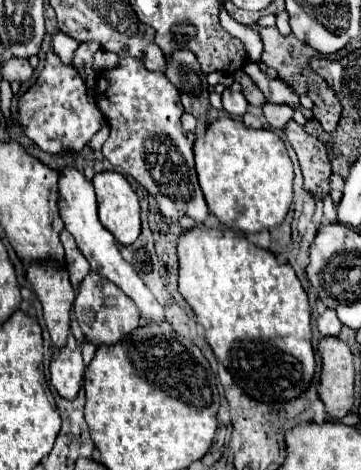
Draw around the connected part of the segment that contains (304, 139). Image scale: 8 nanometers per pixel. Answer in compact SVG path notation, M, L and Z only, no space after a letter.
M290 121L284 133L298 155L302 175L304 175L304 187L310 193L318 193L326 197L330 193L328 183L332 171L330 171L330 159L324 143L316 137L310 137L310 133L306 133L304 127L298 125L296 121Z

